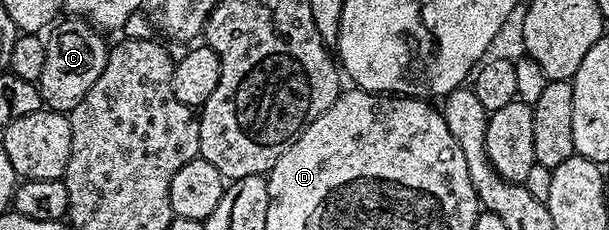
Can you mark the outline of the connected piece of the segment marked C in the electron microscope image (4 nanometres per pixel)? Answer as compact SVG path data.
M61 19L51 29L52 37L50 35L47 37L46 66L42 66L38 87L44 99L45 109L71 114L78 106L78 102L86 98L90 86L98 82L98 74L102 74L108 61L110 44L100 37L103 36L101 29L89 24L87 20L67 19Z

